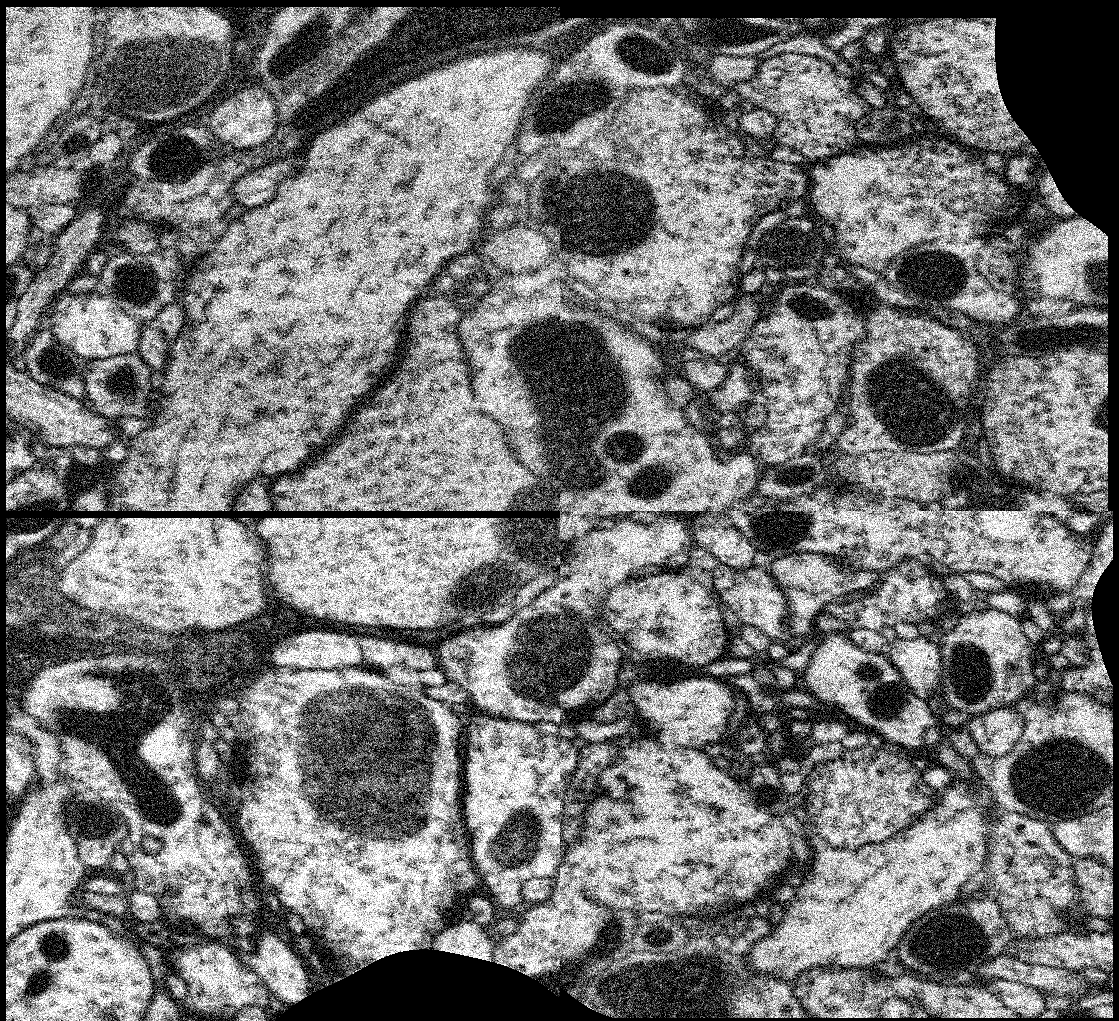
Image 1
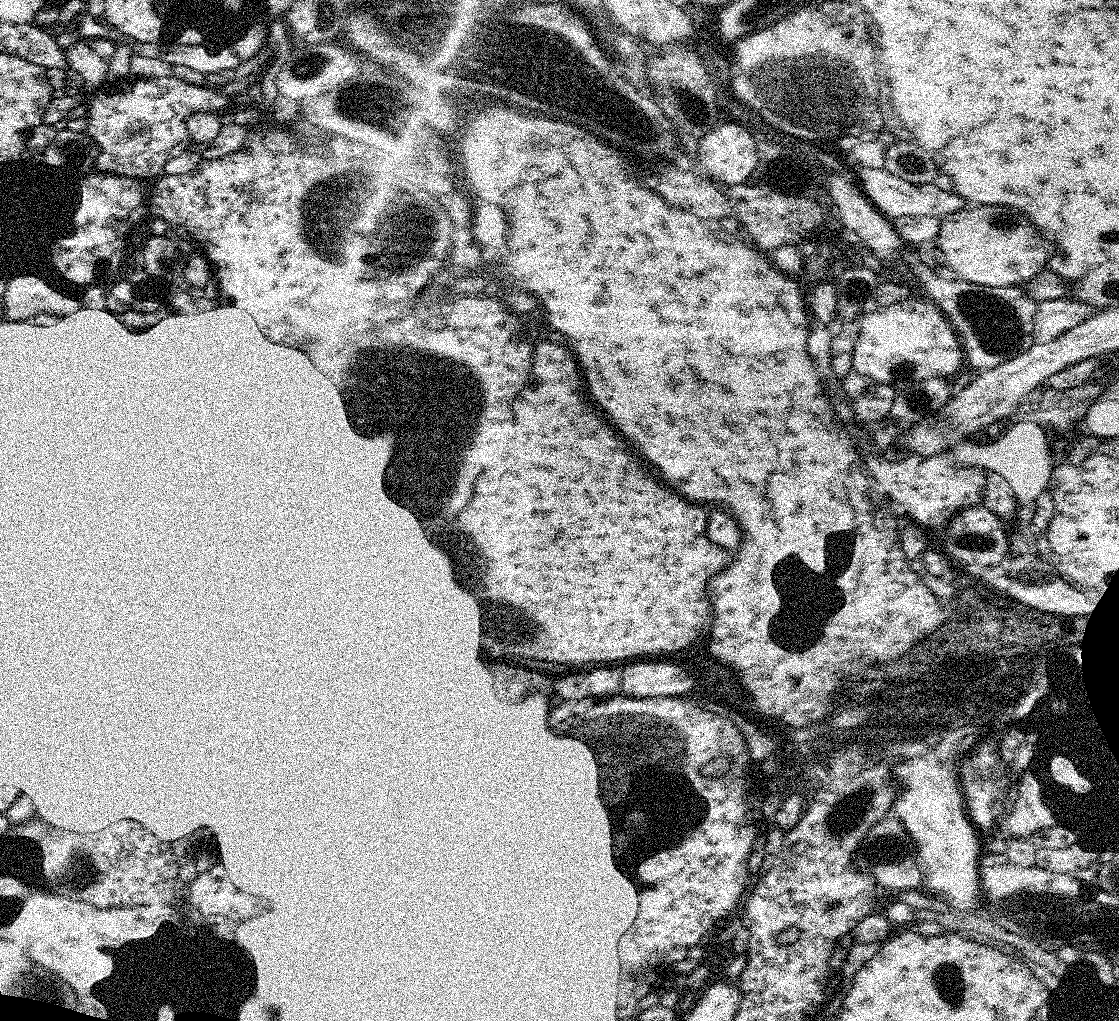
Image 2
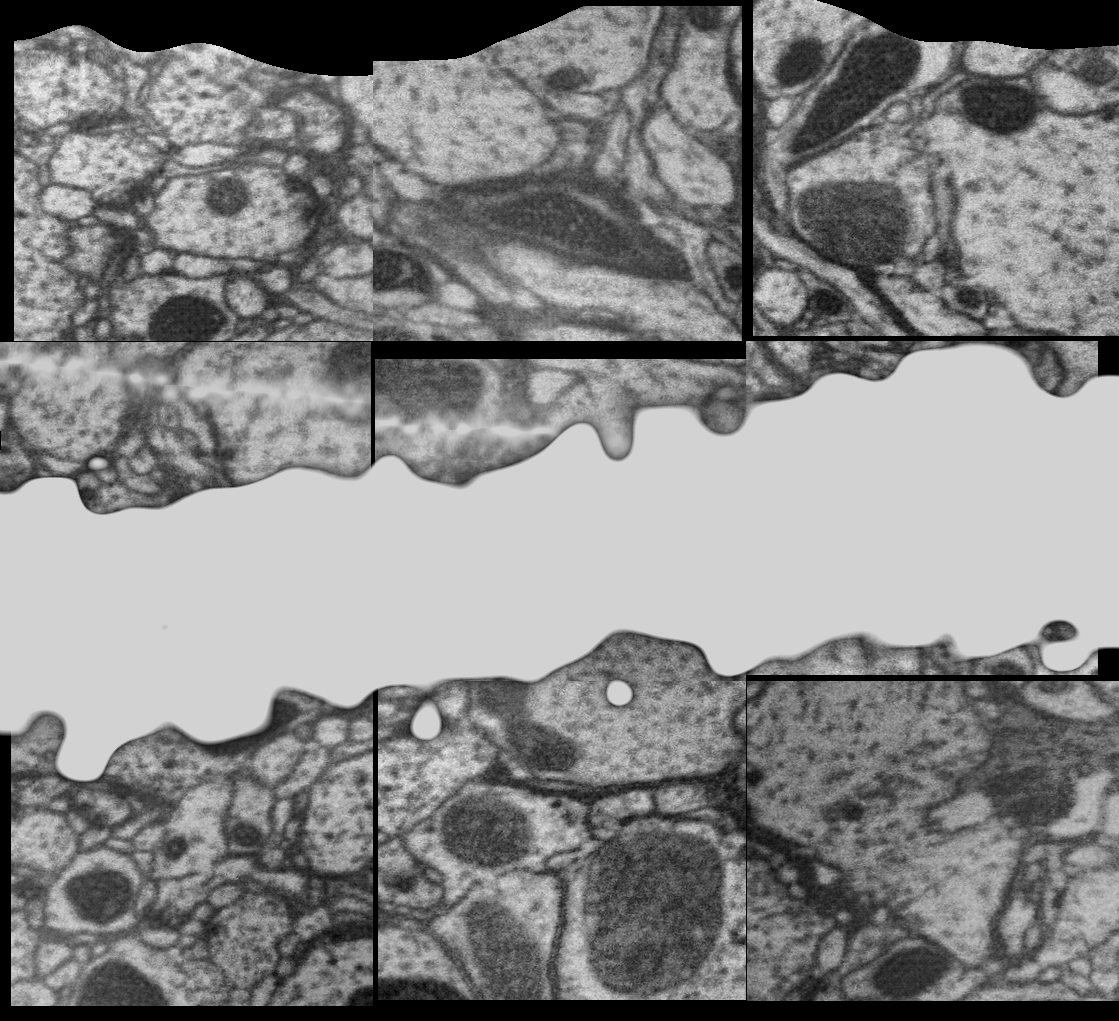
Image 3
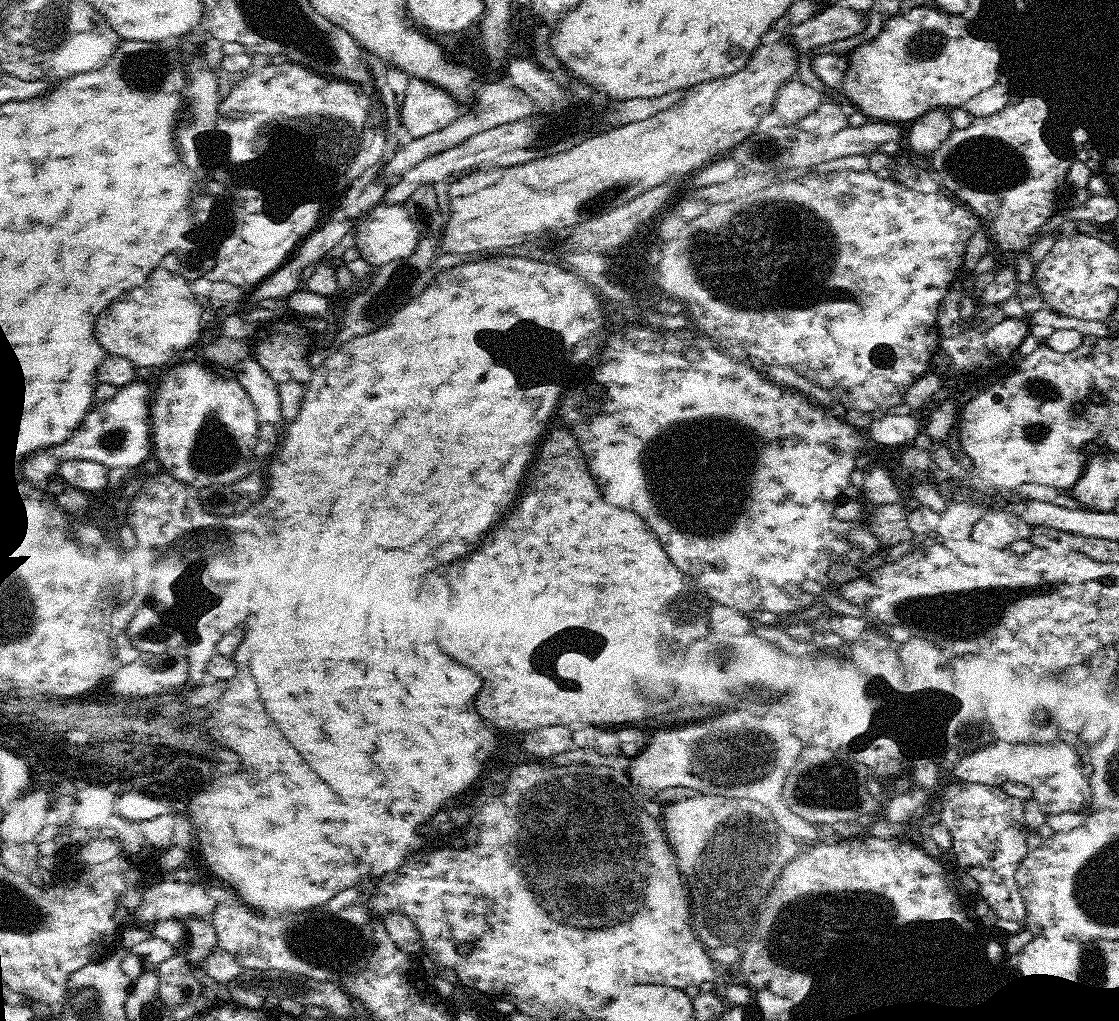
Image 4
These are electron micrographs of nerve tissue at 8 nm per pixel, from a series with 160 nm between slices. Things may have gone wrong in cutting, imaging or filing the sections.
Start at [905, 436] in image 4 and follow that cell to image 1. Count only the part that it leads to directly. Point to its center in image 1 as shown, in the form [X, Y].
[706, 373]

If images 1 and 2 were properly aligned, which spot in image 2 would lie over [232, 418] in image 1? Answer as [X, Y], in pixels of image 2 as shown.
[748, 441]

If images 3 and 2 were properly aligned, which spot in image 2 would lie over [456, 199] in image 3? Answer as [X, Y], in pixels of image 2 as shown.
[434, 33]

